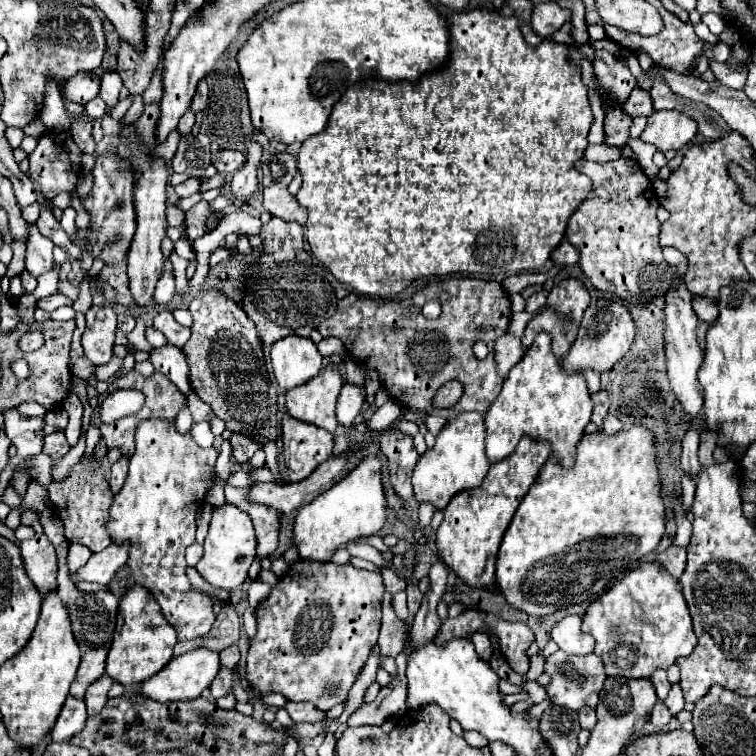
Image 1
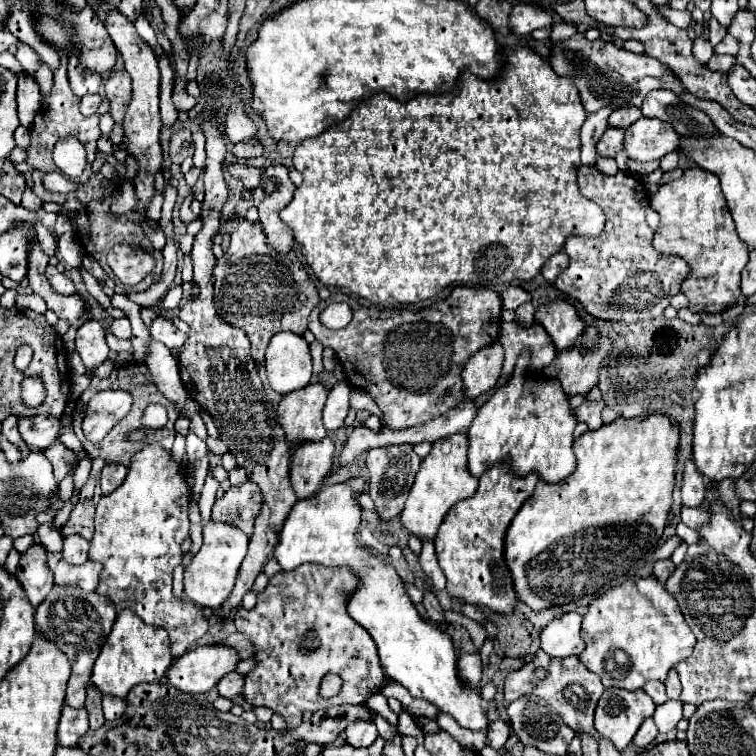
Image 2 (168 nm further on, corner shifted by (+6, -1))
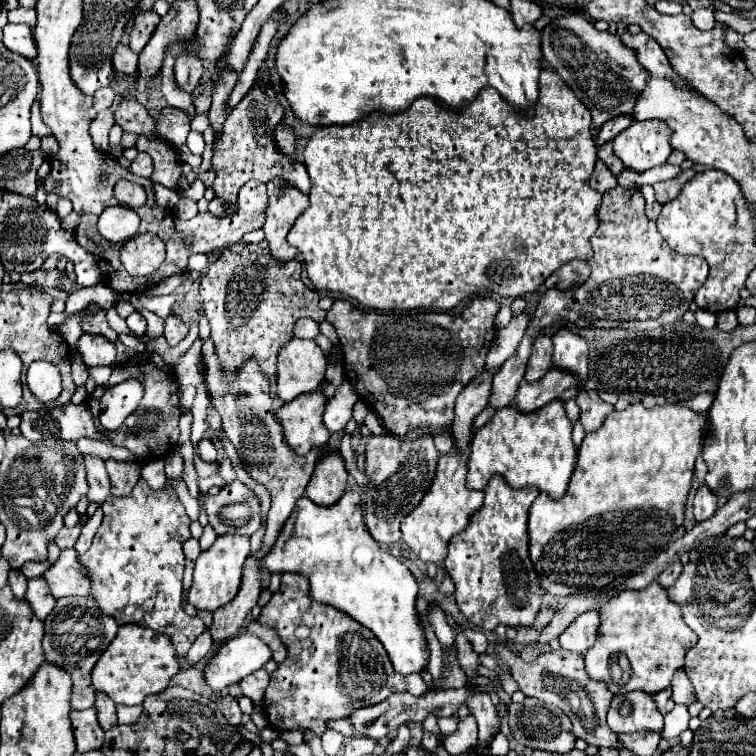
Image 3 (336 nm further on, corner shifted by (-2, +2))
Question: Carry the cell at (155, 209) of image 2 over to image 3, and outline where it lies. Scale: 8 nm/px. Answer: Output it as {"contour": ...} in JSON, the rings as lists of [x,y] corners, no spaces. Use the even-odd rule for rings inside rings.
{"contour":[[[139,136],[135,142],[135,148],[139,152],[147,152],[153,158],[155,172],[151,180],[161,182],[167,188],[175,188],[175,182],[181,176],[181,164],[183,164],[179,150],[163,138],[149,140],[147,136]]]}

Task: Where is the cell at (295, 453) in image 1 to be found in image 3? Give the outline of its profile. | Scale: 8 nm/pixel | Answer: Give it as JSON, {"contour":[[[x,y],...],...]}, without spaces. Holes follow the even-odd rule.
{"contour":[[[331,452],[325,456],[325,460],[321,460],[321,464],[317,464],[305,496],[319,506],[331,506],[343,496],[347,478],[349,474],[345,470],[343,458],[337,456],[337,452]]]}

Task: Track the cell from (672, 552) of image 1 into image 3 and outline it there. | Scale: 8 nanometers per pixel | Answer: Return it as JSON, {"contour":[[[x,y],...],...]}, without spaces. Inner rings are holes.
{"contour":[[[673,562],[673,564],[669,564],[669,568],[665,568],[665,570],[657,576],[657,582],[659,582],[663,588],[669,588],[669,586],[679,578],[681,570],[683,570],[681,562]]]}

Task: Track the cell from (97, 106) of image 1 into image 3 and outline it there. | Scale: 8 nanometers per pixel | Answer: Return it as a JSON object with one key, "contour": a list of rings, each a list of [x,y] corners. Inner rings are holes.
{"contour":[[[109,86],[97,90],[97,92],[93,94],[93,108],[95,108],[97,112],[103,112],[103,110],[107,110],[107,108],[113,106],[113,98],[115,98],[115,94],[113,94],[113,90],[111,90]]]}

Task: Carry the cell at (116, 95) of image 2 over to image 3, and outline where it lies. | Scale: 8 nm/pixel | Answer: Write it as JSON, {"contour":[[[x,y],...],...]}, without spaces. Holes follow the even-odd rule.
{"contour":[[[123,100],[115,110],[115,124],[131,134],[153,134],[155,120],[149,116],[147,108],[137,100]]]}

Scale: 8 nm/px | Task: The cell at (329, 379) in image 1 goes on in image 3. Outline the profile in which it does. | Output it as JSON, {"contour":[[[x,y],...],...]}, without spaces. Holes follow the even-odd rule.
{"contour":[[[311,392],[289,404],[283,404],[275,412],[283,426],[285,442],[295,454],[305,456],[313,448],[327,444],[329,430],[321,420],[325,404],[327,398],[323,392]]]}

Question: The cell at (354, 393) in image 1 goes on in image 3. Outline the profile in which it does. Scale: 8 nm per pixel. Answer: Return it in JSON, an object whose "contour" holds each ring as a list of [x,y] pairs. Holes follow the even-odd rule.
{"contour":[[[345,382],[341,388],[337,388],[335,396],[325,406],[325,414],[323,414],[325,428],[329,432],[341,432],[345,428],[345,424],[351,420],[353,404],[357,400],[359,400],[359,394],[355,392],[355,388],[349,382]]]}

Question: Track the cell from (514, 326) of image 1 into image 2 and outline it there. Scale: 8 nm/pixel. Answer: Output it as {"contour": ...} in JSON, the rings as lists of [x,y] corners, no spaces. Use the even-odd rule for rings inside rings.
{"contour":[[[555,299],[541,305],[535,311],[535,321],[541,323],[545,331],[551,335],[557,351],[573,347],[575,339],[585,329],[575,305],[565,299]]]}

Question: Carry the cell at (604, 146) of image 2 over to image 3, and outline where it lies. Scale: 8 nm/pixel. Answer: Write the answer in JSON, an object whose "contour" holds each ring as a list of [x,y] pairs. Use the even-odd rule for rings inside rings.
{"contour":[[[611,142],[609,144],[603,144],[599,150],[597,150],[597,160],[601,160],[615,176],[619,176],[621,172],[623,172],[623,164],[613,156],[613,152],[611,152],[613,148],[611,148]]]}

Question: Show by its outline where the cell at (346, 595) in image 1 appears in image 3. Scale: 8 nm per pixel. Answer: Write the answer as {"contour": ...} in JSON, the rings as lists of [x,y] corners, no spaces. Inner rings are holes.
{"contour":[[[285,572],[285,574],[281,574],[281,580],[283,582],[281,582],[279,592],[275,592],[271,596],[271,600],[263,606],[261,616],[259,616],[261,624],[277,628],[277,634],[281,634],[281,640],[289,650],[287,660],[283,664],[279,664],[277,670],[271,674],[271,682],[263,696],[263,712],[275,730],[281,730],[281,732],[299,730],[301,734],[311,730],[315,736],[321,736],[327,730],[329,720],[349,718],[355,708],[379,704],[393,692],[423,694],[429,690],[439,690],[439,688],[443,690],[443,688],[455,688],[455,686],[467,684],[467,674],[463,672],[463,668],[457,662],[455,646],[451,646],[449,650],[443,650],[443,678],[441,678],[441,682],[433,682],[433,686],[429,688],[423,682],[423,678],[417,674],[409,674],[409,676],[397,674],[391,666],[391,660],[389,660],[385,648],[381,648],[381,642],[365,626],[357,624],[351,616],[337,612],[337,608],[325,608],[325,604],[313,604],[307,596],[309,584],[305,584],[303,576],[293,576],[291,572]],[[301,624],[305,624],[311,630],[311,636],[307,640],[295,638],[295,628]]]}

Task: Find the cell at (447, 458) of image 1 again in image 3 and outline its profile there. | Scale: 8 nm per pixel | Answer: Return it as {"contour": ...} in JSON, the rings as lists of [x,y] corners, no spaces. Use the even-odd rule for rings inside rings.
{"contour":[[[453,448],[453,452],[441,456],[439,466],[437,466],[437,476],[435,476],[429,492],[423,496],[421,504],[409,516],[405,516],[405,520],[401,522],[403,542],[423,562],[433,562],[437,566],[443,564],[443,560],[447,556],[449,540],[467,528],[471,516],[483,504],[483,492],[475,492],[475,490],[465,488],[467,460],[469,460],[467,452],[459,452],[457,448]]]}

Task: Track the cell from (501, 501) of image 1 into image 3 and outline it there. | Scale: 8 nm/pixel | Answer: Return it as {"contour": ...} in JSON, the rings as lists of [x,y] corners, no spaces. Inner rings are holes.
{"contour":[[[493,476],[485,488],[485,502],[481,512],[473,516],[473,524],[449,542],[449,556],[445,558],[445,570],[455,584],[455,600],[465,618],[483,628],[493,630],[499,624],[503,626],[531,626],[543,606],[541,582],[529,558],[529,534],[527,534],[527,510],[533,500],[539,496],[537,488],[509,488],[501,476]]]}

